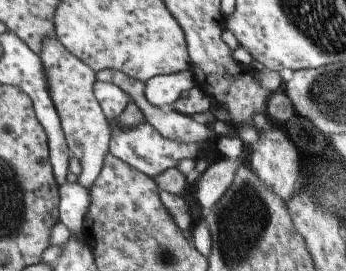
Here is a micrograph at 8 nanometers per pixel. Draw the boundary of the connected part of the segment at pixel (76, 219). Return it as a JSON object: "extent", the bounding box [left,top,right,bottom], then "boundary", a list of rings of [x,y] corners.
{"extent":[60,182,90,247],"boundary":[[[67,182],[60,187],[60,221],[87,247],[89,245],[84,235],[82,221],[89,204],[90,188],[83,187],[81,182]]]}

